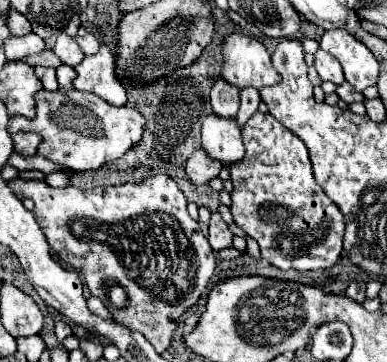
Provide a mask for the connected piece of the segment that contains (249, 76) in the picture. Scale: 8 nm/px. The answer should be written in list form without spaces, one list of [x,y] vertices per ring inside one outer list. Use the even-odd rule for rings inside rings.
[[[226,35],[222,39],[222,59],[222,77],[238,89],[262,89],[266,85],[274,85],[280,81],[280,75],[274,71],[270,63],[270,53],[258,39],[250,35]]]

